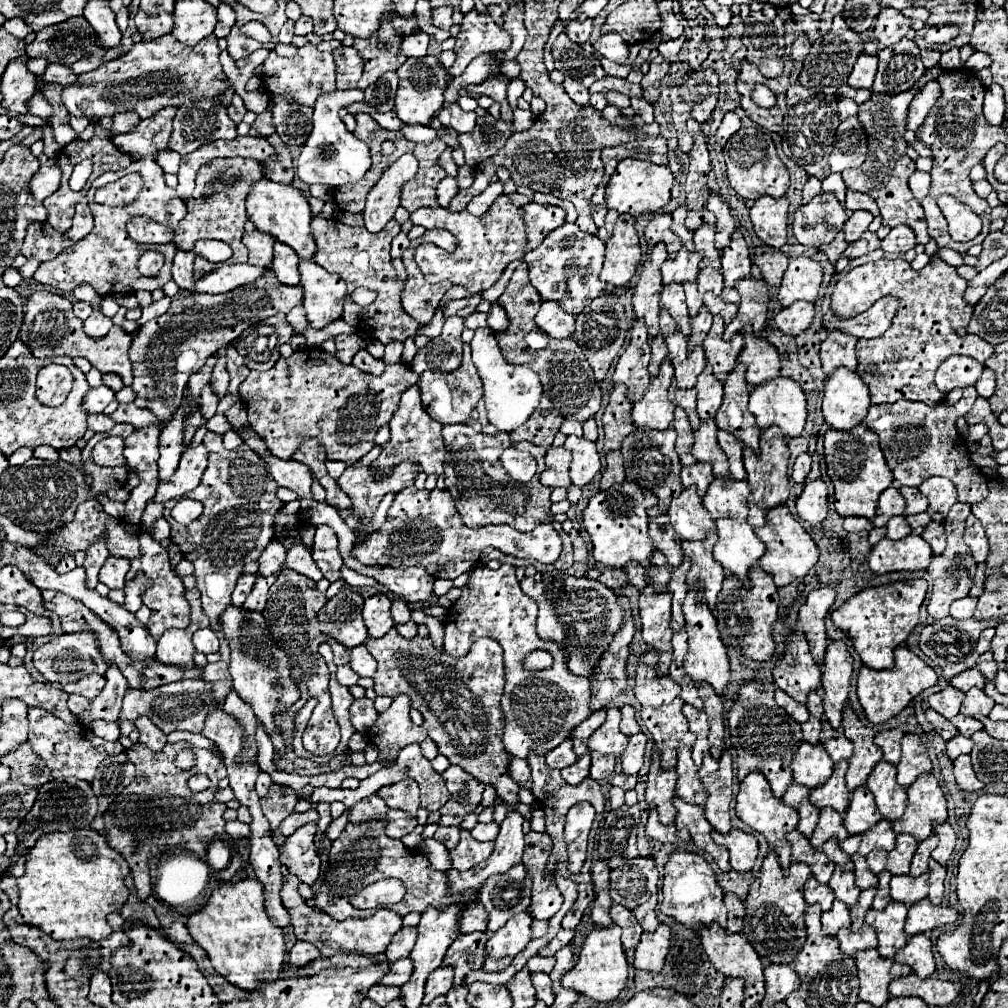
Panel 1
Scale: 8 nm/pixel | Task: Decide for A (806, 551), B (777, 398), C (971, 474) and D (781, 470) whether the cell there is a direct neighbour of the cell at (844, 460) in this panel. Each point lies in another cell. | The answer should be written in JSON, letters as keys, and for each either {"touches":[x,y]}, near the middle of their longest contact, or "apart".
{"A":"apart","B":"apart","C":{"touches":[881,450]},"D":"apart"}

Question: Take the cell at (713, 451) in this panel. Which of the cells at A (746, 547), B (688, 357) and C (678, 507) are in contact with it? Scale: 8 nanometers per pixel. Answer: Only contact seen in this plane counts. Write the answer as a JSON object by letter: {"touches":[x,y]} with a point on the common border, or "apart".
{"A":{"touches":[721,477]},"B":"apart","C":"apart"}

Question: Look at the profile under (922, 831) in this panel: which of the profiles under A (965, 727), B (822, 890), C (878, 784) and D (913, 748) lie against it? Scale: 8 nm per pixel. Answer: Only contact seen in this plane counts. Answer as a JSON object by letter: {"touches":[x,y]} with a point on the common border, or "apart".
{"A":"apart","B":"apart","C":{"touches":[905,806]},"D":{"touches":[916,778]}}

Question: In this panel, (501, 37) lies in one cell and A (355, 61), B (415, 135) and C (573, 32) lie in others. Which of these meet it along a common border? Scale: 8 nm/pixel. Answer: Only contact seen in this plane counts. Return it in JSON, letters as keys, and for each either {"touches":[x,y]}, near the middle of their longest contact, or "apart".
{"A":"apart","B":"apart","C":"apart"}

